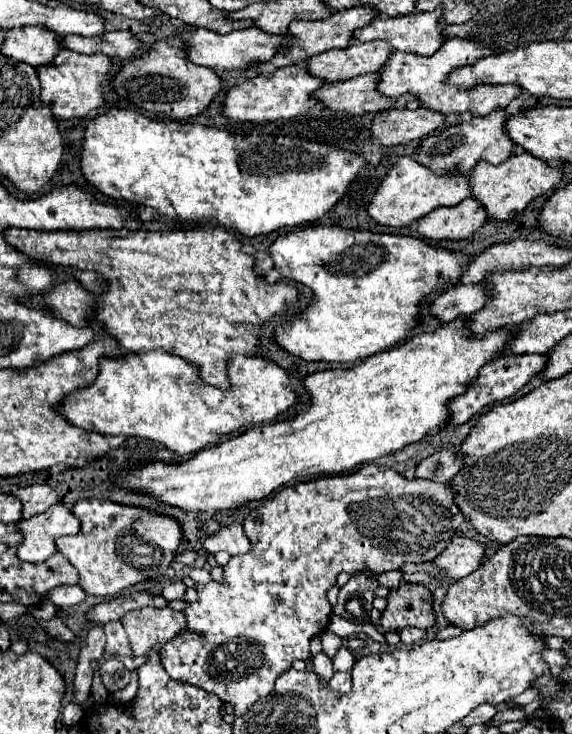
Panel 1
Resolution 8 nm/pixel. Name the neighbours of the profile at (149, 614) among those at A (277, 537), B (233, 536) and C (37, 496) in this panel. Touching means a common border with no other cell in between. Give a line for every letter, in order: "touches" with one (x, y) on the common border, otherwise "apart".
A: touches (179, 635)
B: apart
C: apart

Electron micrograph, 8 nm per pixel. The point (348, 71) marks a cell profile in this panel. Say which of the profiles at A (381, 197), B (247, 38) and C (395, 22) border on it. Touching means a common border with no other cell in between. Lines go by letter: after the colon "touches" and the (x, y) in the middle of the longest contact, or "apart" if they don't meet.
A: apart
B: apart
C: touches (376, 39)

